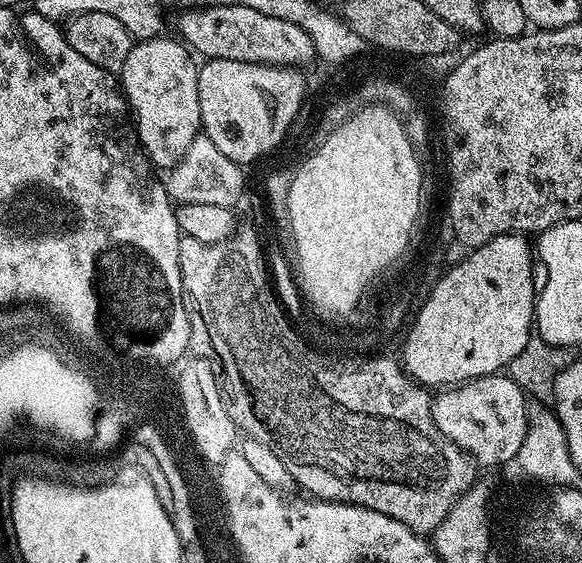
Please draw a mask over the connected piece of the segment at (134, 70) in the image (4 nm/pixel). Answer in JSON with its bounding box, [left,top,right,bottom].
[118,35,201,171]

